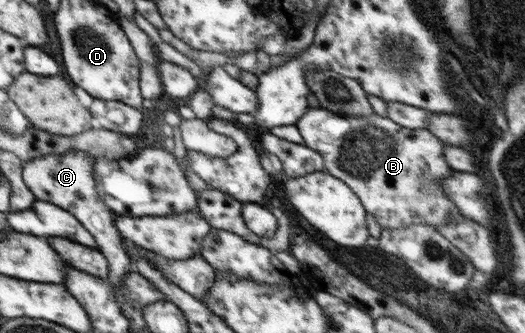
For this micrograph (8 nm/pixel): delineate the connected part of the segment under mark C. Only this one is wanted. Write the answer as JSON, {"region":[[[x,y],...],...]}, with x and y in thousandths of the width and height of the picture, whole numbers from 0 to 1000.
{"region":[[[137,453],[137,459],[103,465],[103,471],[88,465],[88,471],[65,474],[44,492],[44,547],[69,598],[101,610],[130,634],[181,712],[185,748],[208,790],[208,826],[202,841],[221,868],[230,865],[238,832],[255,805],[253,790],[248,790],[248,772],[229,742],[229,706],[219,679],[221,646],[187,592],[177,529],[181,483],[183,477],[175,477],[168,459],[156,459],[156,453]]]}

